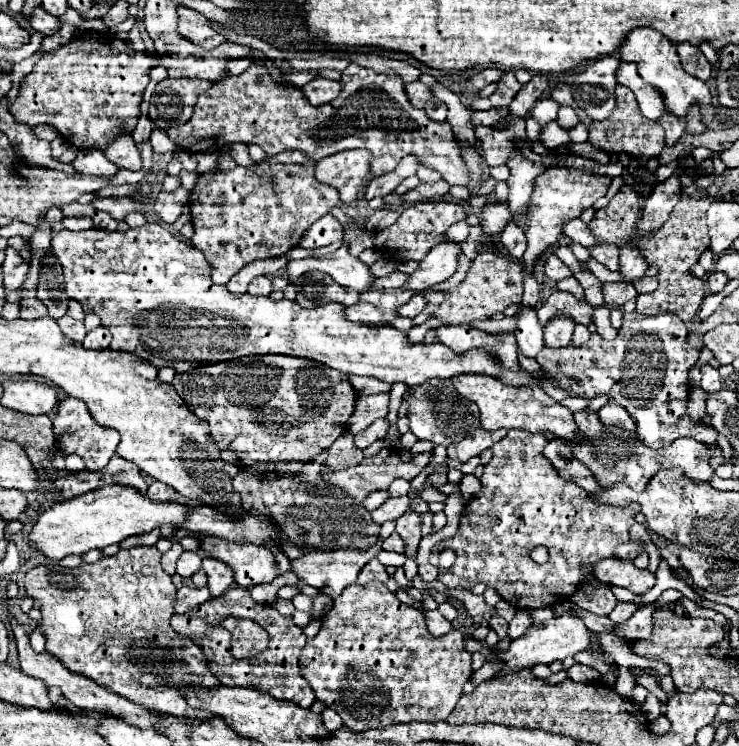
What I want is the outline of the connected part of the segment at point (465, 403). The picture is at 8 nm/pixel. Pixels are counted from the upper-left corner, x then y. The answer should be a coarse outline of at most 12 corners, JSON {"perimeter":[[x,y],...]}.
{"perimeter":[[446,381],[414,387],[410,431],[448,447],[482,429],[478,407]]}

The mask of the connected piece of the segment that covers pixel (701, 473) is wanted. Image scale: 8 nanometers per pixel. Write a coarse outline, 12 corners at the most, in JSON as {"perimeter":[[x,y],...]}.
{"perimeter":[[574,423],[586,441],[568,449],[602,487],[642,491],[660,469],[710,481],[710,449],[690,437],[652,451],[636,433]]}

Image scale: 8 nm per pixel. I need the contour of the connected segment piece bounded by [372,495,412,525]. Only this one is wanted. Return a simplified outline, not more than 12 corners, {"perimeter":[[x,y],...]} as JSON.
{"perimeter":[[408,495],[388,499],[380,505],[372,519],[382,525],[410,511]]}

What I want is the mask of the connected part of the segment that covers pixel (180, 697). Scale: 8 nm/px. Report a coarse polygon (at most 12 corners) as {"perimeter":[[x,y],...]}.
{"perimeter":[[156,547],[38,565],[46,651],[150,711],[208,661]]}

